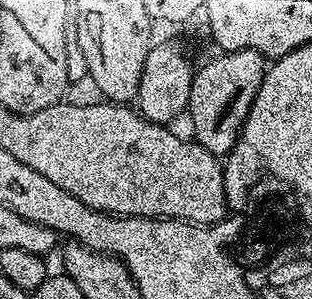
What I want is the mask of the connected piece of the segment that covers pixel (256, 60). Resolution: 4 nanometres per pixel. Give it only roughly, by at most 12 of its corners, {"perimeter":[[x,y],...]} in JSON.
{"perimeter":[[215,54],[195,72],[194,139],[223,158],[257,98],[265,58]]}

